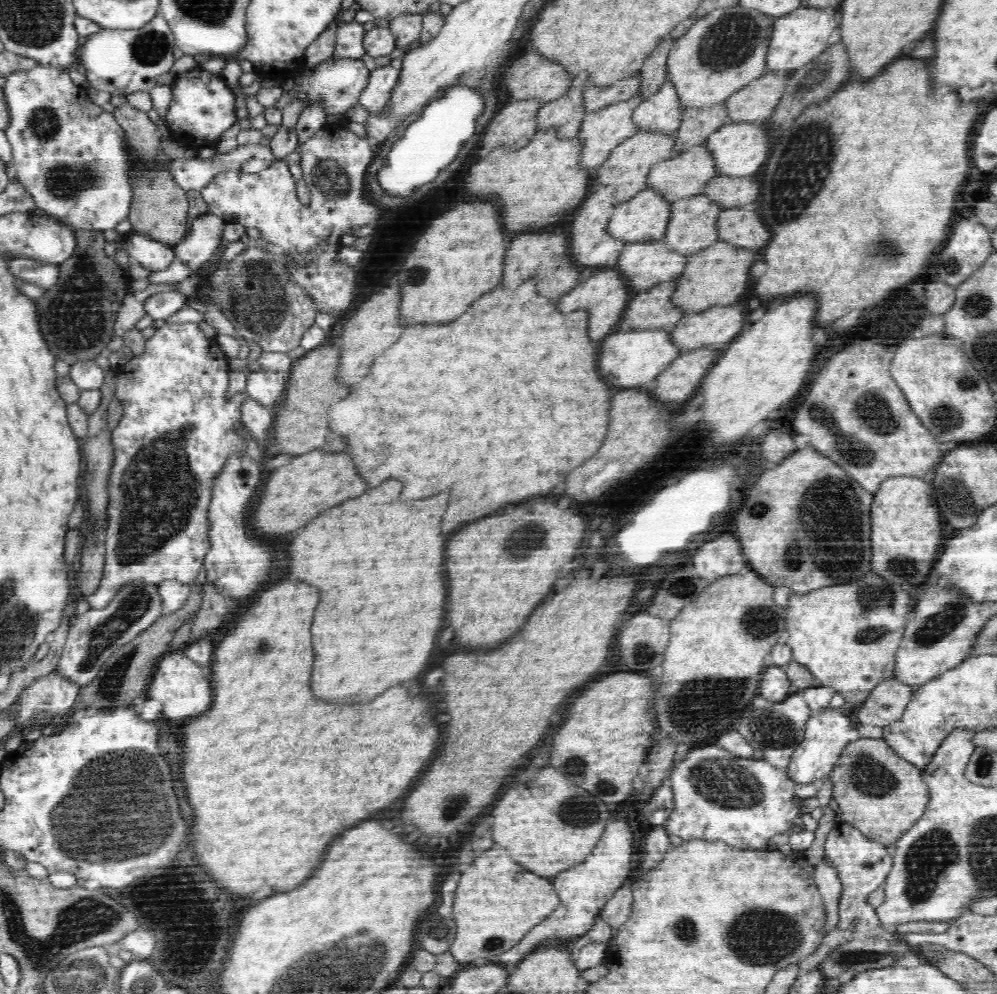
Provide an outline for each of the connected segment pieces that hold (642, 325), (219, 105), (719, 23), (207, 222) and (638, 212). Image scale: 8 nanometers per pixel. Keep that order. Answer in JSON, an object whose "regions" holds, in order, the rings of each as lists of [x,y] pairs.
{"regions":[[[[677,278],[658,283],[647,291],[636,294],[617,329],[668,329],[672,330],[684,314],[670,298],[676,290]]],[[[197,67],[189,72],[170,79],[172,99],[168,107],[165,123],[169,128],[169,137],[185,142],[191,149],[200,149],[215,145],[218,138],[238,122],[234,102],[236,97],[226,81],[216,74]]],[[[736,4],[717,8],[691,24],[690,30],[672,46],[666,66],[666,78],[675,84],[683,108],[702,108],[721,103],[749,82],[761,77],[767,68],[767,52],[774,22],[776,19],[767,13]]],[[[211,213],[200,215],[190,222],[191,228],[182,243],[172,246],[175,258],[185,262],[193,273],[198,273],[212,260],[223,238],[225,220]]],[[[646,188],[637,192],[631,199],[615,205],[614,216],[606,226],[606,231],[614,238],[622,239],[624,244],[663,239],[671,218],[672,203],[658,190]]]]}

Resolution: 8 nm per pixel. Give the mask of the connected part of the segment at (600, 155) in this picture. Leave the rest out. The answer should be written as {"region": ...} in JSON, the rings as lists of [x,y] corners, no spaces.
{"region":[[[634,95],[628,100],[605,105],[604,108],[585,114],[578,135],[584,141],[584,148],[580,154],[580,164],[584,169],[594,172],[615,150],[621,142],[634,136],[639,128],[634,121],[635,108],[644,100],[642,95]]]}

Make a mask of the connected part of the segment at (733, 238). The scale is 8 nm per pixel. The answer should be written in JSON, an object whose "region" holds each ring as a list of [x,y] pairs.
{"region":[[[748,203],[743,207],[722,209],[718,220],[718,240],[756,251],[764,248],[771,239],[770,228],[762,224],[758,210],[748,210],[752,207],[753,203]]]}

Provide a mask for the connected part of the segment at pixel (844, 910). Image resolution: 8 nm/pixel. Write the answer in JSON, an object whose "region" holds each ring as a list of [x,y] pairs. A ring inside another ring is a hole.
{"region":[[[838,821],[827,835],[825,858],[829,860],[833,870],[837,871],[837,879],[841,882],[840,908],[837,909],[840,920],[835,923],[838,930],[853,929],[856,936],[886,940],[895,959],[905,959],[908,955],[916,957],[915,949],[907,944],[902,945],[902,941],[892,928],[882,928],[876,910],[868,903],[869,895],[883,887],[893,867],[893,858],[886,851],[886,847],[866,839],[850,824]]]}

